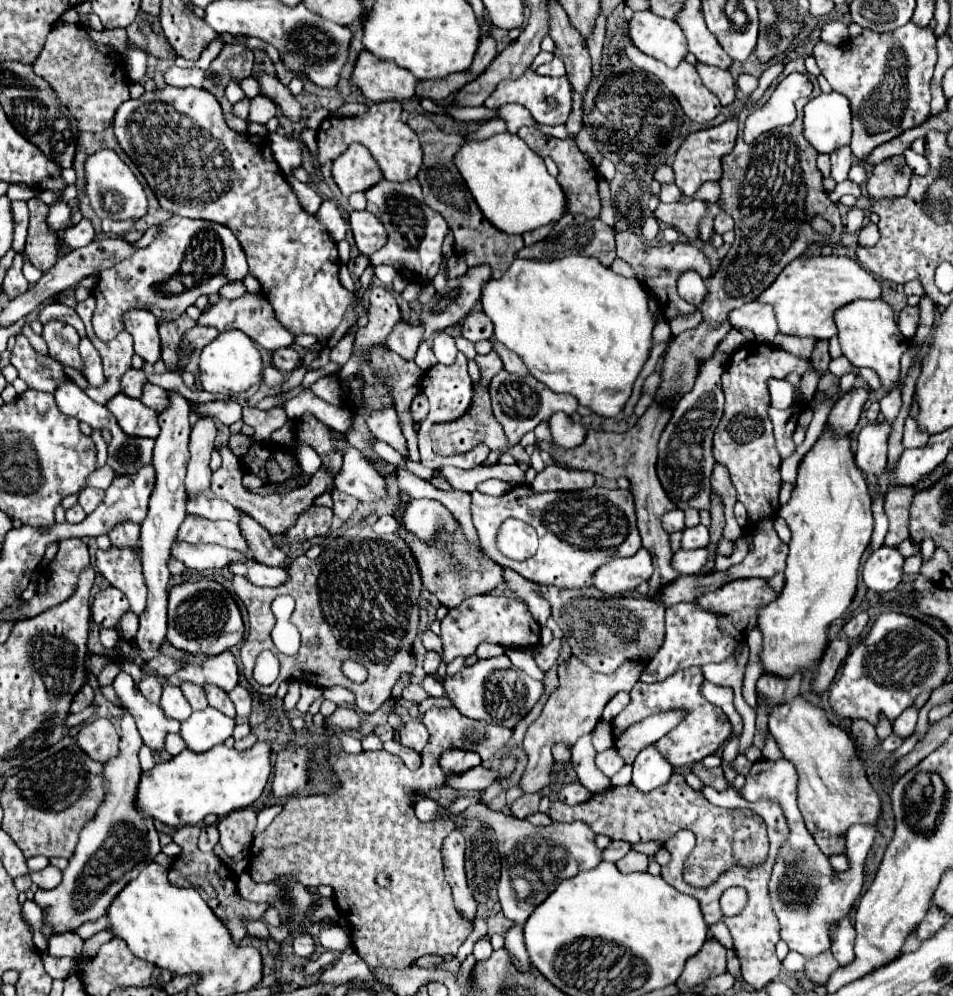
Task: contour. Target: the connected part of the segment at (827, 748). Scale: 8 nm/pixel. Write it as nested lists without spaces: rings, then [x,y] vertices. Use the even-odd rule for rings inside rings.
[[[802,695],[768,709],[770,735],[776,739],[784,759],[788,759],[798,771],[798,807],[808,831],[826,855],[844,853],[846,829],[854,823],[876,823],[880,815],[880,797],[868,783],[866,775],[860,775],[860,763],[852,759],[850,735],[834,725],[822,707],[812,705]],[[848,763],[852,763],[852,781],[842,773]]]

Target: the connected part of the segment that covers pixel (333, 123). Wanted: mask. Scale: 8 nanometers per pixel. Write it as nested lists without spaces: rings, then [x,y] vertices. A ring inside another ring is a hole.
[[[384,101],[374,103],[370,111],[360,119],[346,119],[346,117],[330,117],[324,119],[322,125],[326,125],[324,133],[318,133],[318,151],[320,151],[320,163],[334,161],[344,147],[358,141],[362,143],[372,157],[376,159],[378,167],[382,169],[382,175],[388,181],[404,181],[410,177],[416,177],[420,163],[422,163],[422,149],[418,143],[418,135],[400,119],[402,105],[398,101]]]

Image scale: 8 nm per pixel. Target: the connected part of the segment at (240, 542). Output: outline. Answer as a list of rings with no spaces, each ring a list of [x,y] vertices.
[[[188,515],[180,525],[176,539],[184,539],[188,543],[218,543],[226,549],[234,549],[246,555],[250,553],[240,527],[228,521],[210,521],[204,517]]]

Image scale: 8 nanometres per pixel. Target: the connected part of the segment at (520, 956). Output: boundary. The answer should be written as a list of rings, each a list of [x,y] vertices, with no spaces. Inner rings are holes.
[[[514,923],[508,933],[506,933],[506,943],[504,943],[504,949],[508,951],[514,967],[522,973],[528,973],[528,969],[532,969],[530,965],[530,957],[526,953],[526,947],[524,947],[524,941],[522,941],[522,925],[520,923]]]

